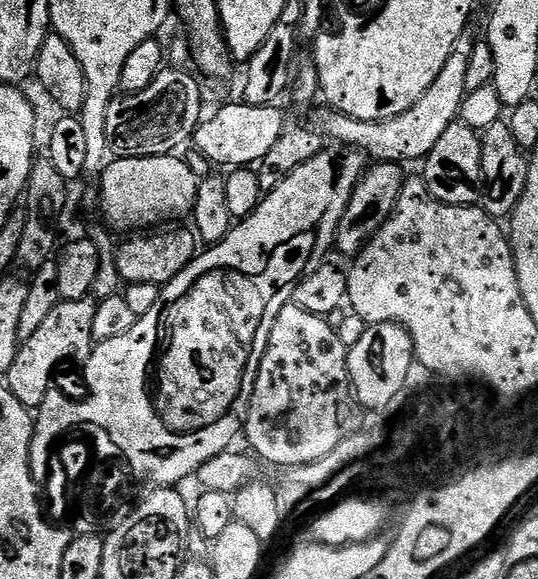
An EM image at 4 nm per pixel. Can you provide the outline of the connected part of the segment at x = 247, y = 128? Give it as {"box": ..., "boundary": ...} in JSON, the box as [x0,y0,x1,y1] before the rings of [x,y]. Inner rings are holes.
{"box":[192,102,288,170],"boundary":[[[245,102],[226,104],[199,123],[192,137],[192,148],[222,170],[233,170],[257,165],[272,150],[272,145],[288,130],[286,116],[278,106],[252,106]]]}

